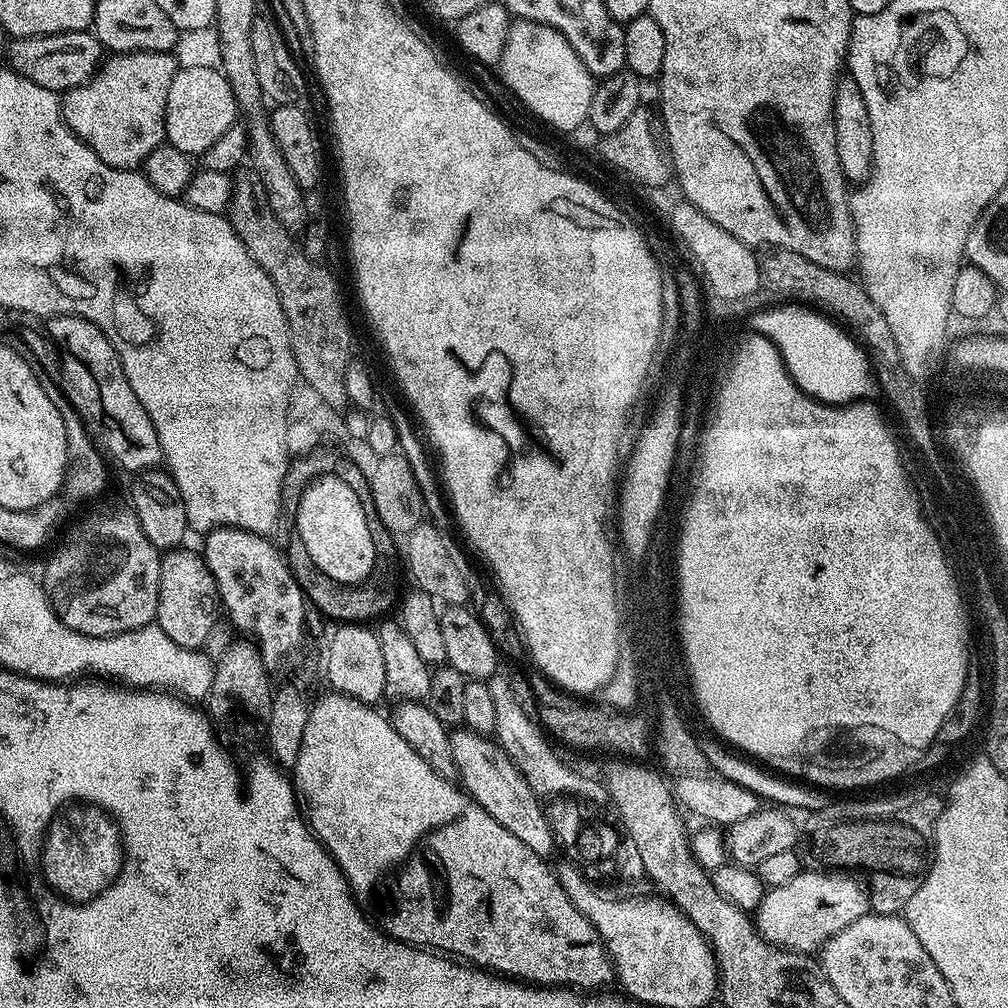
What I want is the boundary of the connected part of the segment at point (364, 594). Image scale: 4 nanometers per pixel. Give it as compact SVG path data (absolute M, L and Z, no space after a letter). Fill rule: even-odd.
M374 511L368 512L368 525L376 543L376 566L367 580L363 580L360 584L339 584L337 580L320 580L320 592L324 592L324 596L306 596L307 603L312 608L317 608L322 615L329 616L332 622L368 624L391 613L388 611L391 608L393 611L397 603L396 583L400 580L399 574L396 573L397 537L390 530L386 530L386 526L382 526L382 518L378 518L378 514Z

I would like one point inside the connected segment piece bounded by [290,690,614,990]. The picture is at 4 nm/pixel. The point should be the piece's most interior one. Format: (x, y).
(436, 870)

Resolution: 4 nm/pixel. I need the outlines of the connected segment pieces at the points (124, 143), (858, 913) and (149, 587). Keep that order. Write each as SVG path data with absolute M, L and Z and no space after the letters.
M122 52L112 54L101 63L87 84L80 84L63 93L62 111L64 124L73 132L102 162L111 168L136 170L144 159L158 145L165 143L164 111L166 98L170 94L170 82L174 82L178 71L175 55L172 52Z
M801 870L786 886L765 891L754 913L754 923L768 943L790 952L812 954L823 948L831 936L846 930L850 922L869 915L868 892L855 875L840 870L816 871L820 872Z
M108 500L94 507L86 516L76 521L63 536L52 556L45 561L45 578L42 581L44 593L48 595L48 600L52 603L52 609L56 611L56 616L66 626L70 626L70 630L78 630L87 636L117 636L123 632L130 630L138 630L139 628L147 629L149 625L156 619L156 611L158 610L158 590L160 589L161 578L161 551L153 546L153 543L146 538L145 532L138 522L135 512L133 512L129 503L118 502L116 500Z

